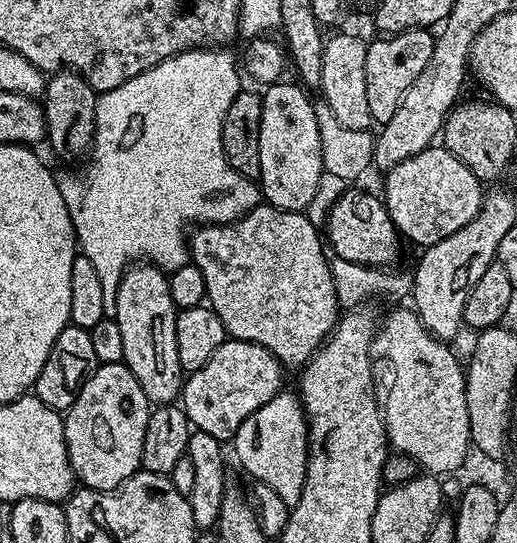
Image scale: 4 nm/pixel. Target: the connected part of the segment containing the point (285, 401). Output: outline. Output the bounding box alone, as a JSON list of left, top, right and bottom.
[231,390,309,508]

